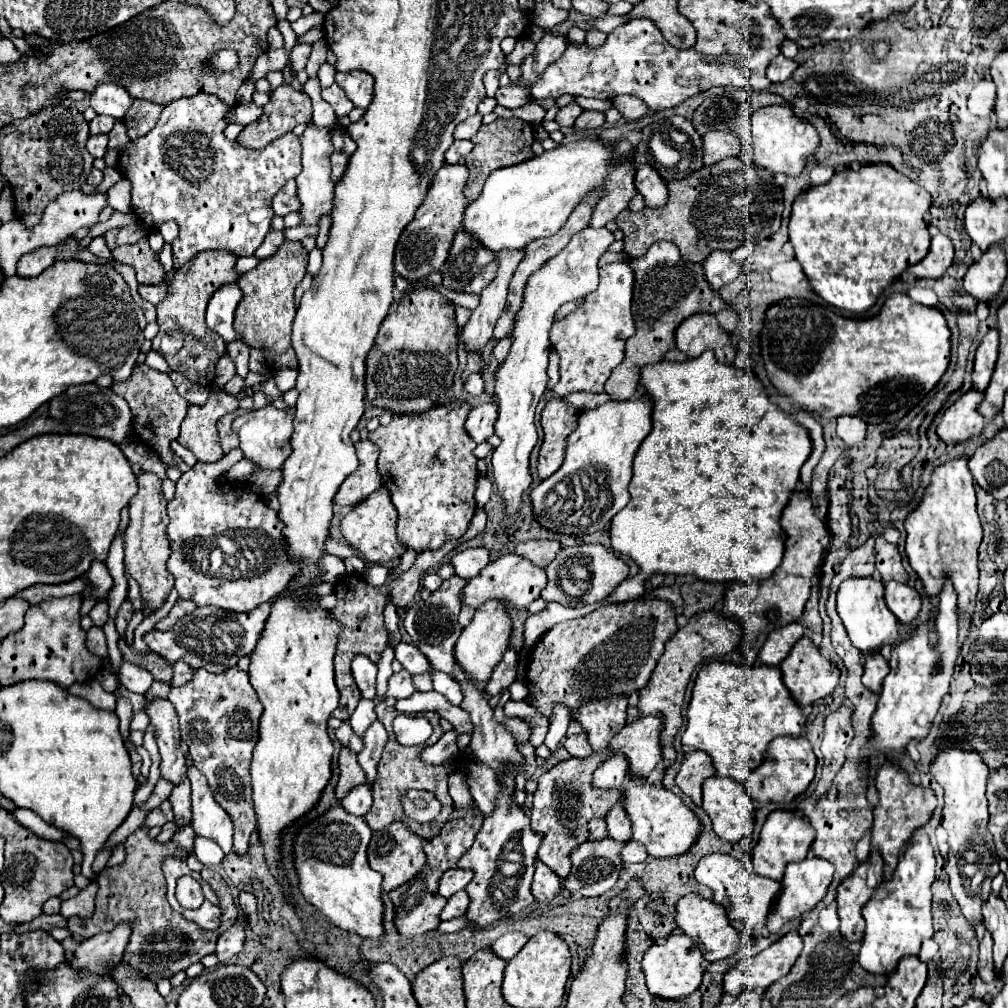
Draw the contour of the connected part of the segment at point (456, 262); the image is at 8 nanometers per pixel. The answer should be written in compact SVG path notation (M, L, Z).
M460 228L456 232L450 256L440 270L444 278L442 284L452 288L454 292L462 292L468 280L472 280L472 276L492 260L494 260L494 252L484 248L480 240L468 236L468 232Z

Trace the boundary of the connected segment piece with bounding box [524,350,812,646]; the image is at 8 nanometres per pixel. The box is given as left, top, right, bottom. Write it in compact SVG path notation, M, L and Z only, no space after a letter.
M712 350L686 362L660 360L644 366L640 386L654 402L652 432L640 444L634 458L634 476L630 482L632 498L612 518L610 528L612 548L638 562L640 574L636 578L626 578L608 598L592 606L568 608L552 602L544 612L530 614L524 626L526 646L536 644L554 624L586 616L606 604L642 598L642 580L650 578L654 572L690 574L708 582L745 583L766 580L780 566L784 532L778 522L796 490L800 468L812 452L808 430L770 402L754 372L718 362Z

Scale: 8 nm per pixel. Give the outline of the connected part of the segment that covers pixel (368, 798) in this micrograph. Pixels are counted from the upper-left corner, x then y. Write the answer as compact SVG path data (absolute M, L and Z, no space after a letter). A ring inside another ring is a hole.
M362 784L360 788L354 788L344 800L342 806L348 814L354 816L366 816L366 812L372 806L372 790L368 788L368 784Z

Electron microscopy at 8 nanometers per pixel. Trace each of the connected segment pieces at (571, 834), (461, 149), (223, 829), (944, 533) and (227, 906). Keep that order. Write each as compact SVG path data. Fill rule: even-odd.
M594 752L588 758L568 758L538 778L534 804L530 810L532 832L542 836L538 858L544 864L548 864L556 872L556 876L562 880L568 876L572 866L570 852L578 848L582 842L586 842L590 836L588 822L592 818L604 818L608 814L608 808L612 808L612 804L616 804L622 796L620 788L598 794L598 788L592 786L592 774L606 758L608 754L604 752Z
M454 140L454 144L446 150L446 164L458 164L462 158L472 152L472 142L470 140Z
M194 765L187 766L187 776L192 784L192 828L198 836L216 840L226 854L232 852L232 820L216 804L202 772Z
M968 458L952 460L934 470L932 484L922 498L920 506L906 518L904 522L908 538L906 538L906 554L910 566L924 582L926 594L932 602L930 618L936 618L938 594L946 582L952 582L958 594L958 612L966 614L960 618L958 624L958 646L968 636L974 606L976 606L976 592L978 592L978 546L982 542L982 526L976 514L976 492L974 492L974 478L968 470Z
M148 826L136 830L134 834L128 836L124 842L126 850L126 860L118 866L104 868L98 874L98 894L96 894L96 912L92 918L70 918L68 928L72 934L78 934L82 938L96 936L100 932L108 932L116 928L116 924L124 920L132 920L132 936L128 942L128 948L124 952L124 960L128 964L136 964L136 968L142 968L144 976L150 980L158 978L170 978L178 970L186 970L190 964L200 962L202 956L212 954L216 948L216 940L222 932L226 932L238 916L238 908L232 900L232 894L228 890L228 884L220 878L218 872L204 867L201 871L202 878L210 884L219 898L221 909L221 924L216 930L202 930L198 924L192 924L184 920L178 912L172 910L172 906L166 900L166 880L162 872L162 862L168 856L178 856L178 844L176 842L156 842L154 838L148 836ZM152 972L158 972L152 974Z

